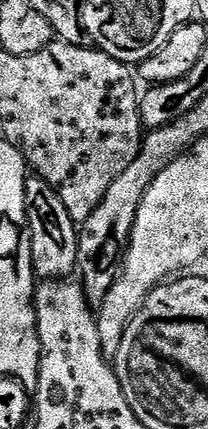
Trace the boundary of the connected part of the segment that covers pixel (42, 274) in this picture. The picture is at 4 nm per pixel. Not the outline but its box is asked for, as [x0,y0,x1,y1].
[26,177,78,280]

